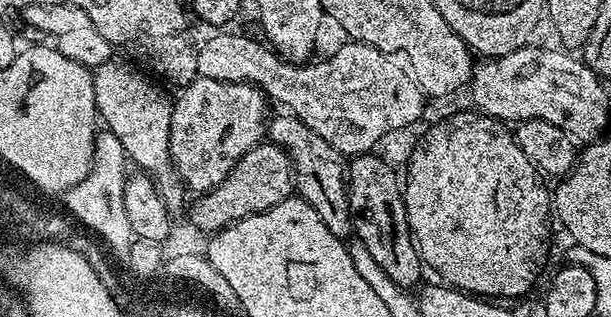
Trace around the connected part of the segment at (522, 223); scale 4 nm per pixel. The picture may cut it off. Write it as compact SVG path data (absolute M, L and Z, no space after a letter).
M471 111L472 113L456 113L437 125L428 129L424 142L413 144L412 156L408 158L406 172L402 177L406 215L410 223L412 237L416 241L416 249L420 252L420 260L437 273L443 284L470 293L481 299L504 299L500 297L520 297L532 289L532 284L540 277L544 264L548 261L548 213L550 217L550 189L547 189L540 180L541 174L535 165L526 159L522 147L518 147L515 136L510 132L509 126L501 120L489 117L484 112Z

